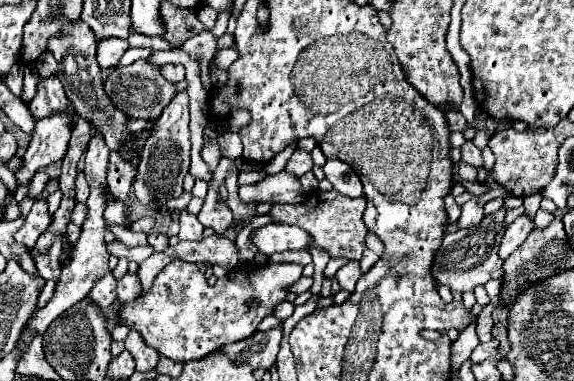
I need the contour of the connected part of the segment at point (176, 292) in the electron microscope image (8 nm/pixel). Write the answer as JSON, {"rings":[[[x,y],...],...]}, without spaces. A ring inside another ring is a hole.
{"rings":[[[172,260],[154,278],[152,288],[140,300],[120,308],[120,320],[130,328],[136,328],[144,342],[164,356],[176,362],[200,360],[220,346],[250,338],[260,320],[270,316],[276,304],[286,300],[286,288],[292,286],[300,276],[300,264],[240,264],[210,286],[196,264]],[[250,298],[258,298],[260,306],[248,310],[246,300]]]}

